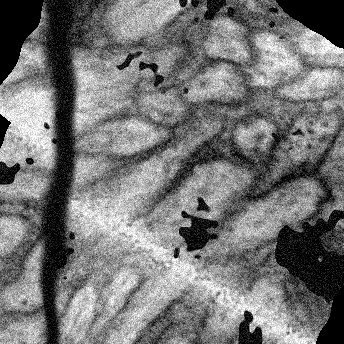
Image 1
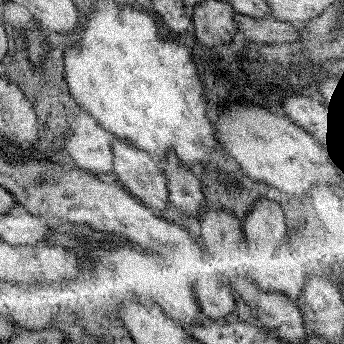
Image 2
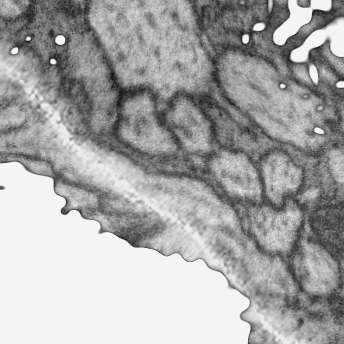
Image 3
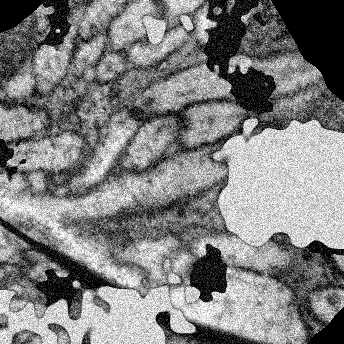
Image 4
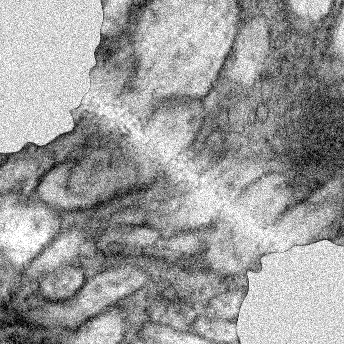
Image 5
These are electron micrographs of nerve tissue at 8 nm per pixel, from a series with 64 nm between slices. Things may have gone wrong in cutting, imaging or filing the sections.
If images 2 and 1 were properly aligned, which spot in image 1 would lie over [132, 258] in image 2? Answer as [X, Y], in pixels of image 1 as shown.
[190, 188]

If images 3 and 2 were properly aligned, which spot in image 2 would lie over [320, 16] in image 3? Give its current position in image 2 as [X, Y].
[309, 48]

